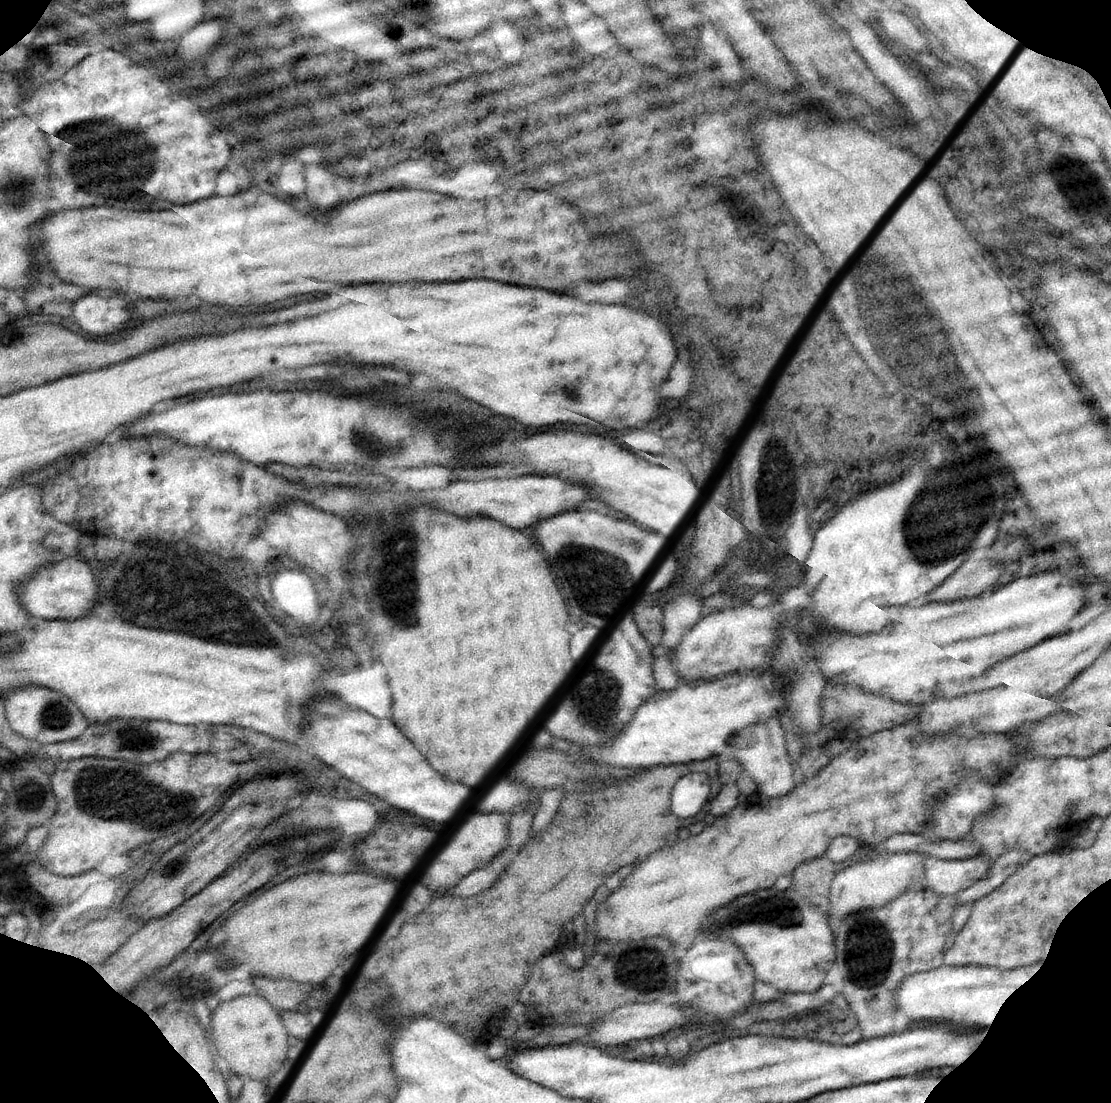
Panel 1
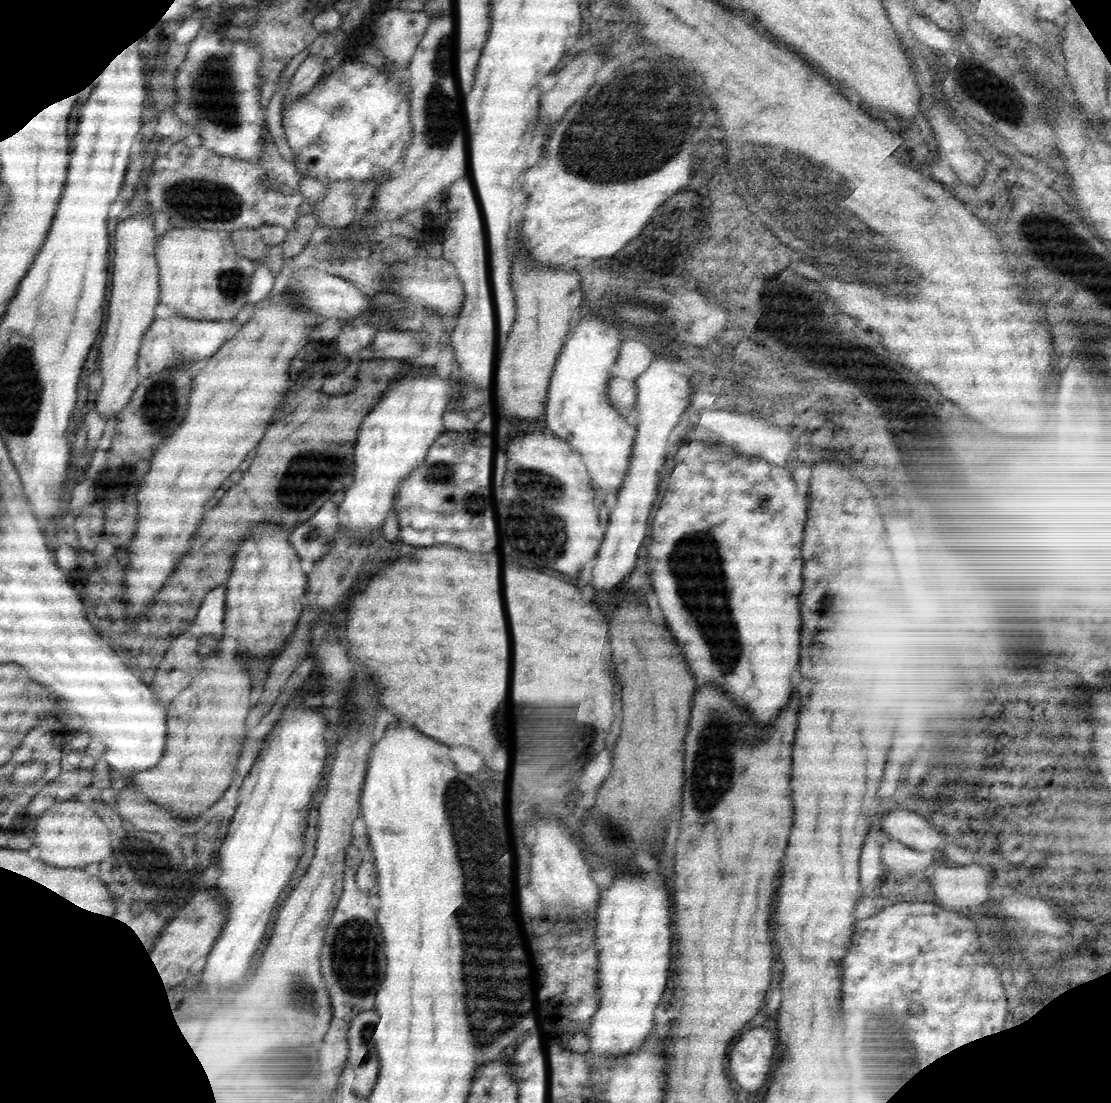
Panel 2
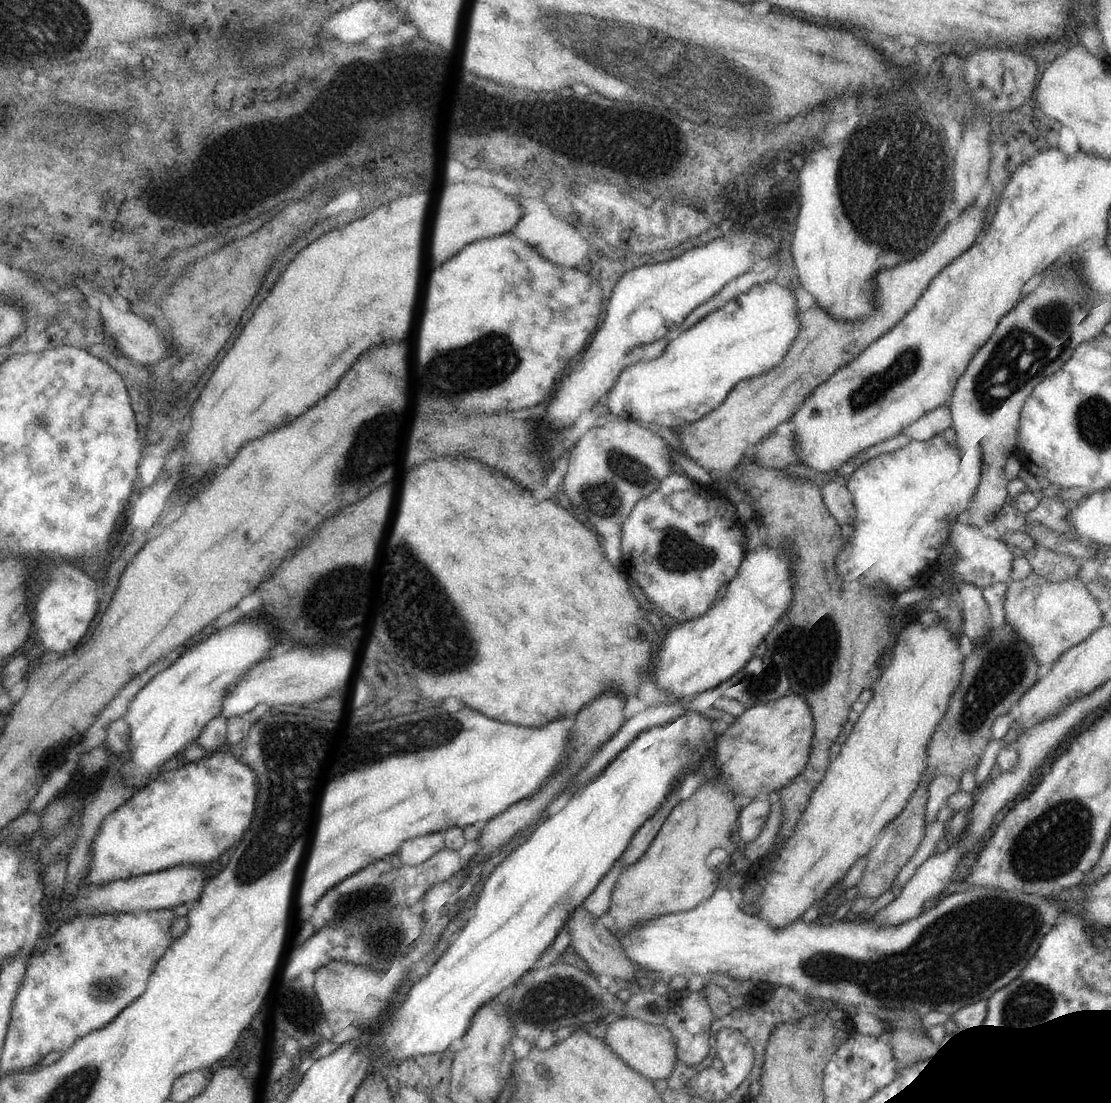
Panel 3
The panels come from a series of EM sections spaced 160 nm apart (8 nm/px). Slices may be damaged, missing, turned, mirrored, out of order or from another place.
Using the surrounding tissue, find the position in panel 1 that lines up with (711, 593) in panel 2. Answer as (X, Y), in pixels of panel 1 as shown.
(537, 377)

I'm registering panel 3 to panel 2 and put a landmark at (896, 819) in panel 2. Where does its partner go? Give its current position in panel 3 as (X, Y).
(196, 358)

